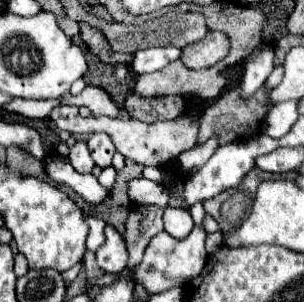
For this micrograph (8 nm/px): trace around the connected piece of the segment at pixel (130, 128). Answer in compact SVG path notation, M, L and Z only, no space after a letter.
M59 105L51 111L51 121L63 129L63 131L69 131L69 133L95 133L104 132L107 135L111 135L111 139L115 141L115 147L117 151L121 151L123 155L127 155L127 159L133 159L135 163L141 163L141 165L163 165L167 161L173 161L179 153L195 147L195 141L197 141L197 119L193 115L181 115L177 117L175 121L165 121L165 123L141 123L137 119L111 119L107 116L94 117L90 116L87 119L83 119L77 111L77 107L73 105Z

